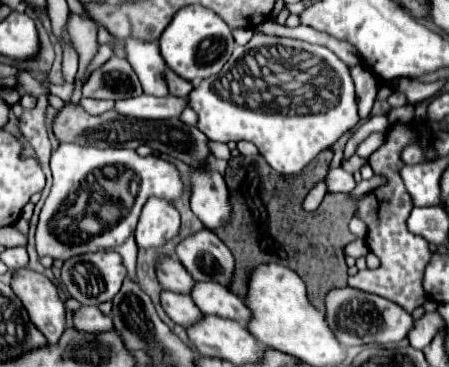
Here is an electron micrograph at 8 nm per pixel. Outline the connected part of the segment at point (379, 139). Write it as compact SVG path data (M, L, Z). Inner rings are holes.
M373 132L365 142L361 142L361 146L357 148L357 154L361 158L369 158L383 142L385 142L385 134L383 132Z

